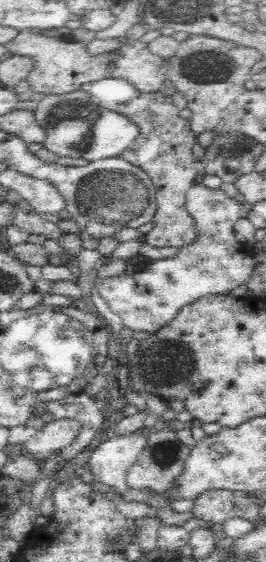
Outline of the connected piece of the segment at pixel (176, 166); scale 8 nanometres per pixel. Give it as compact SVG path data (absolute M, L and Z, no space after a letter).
M112 76L96 83L84 83L82 89L90 93L92 103L125 115L139 128L136 139L119 156L143 169L156 188L157 210L152 219L155 229L145 235L146 243L157 248L189 245L196 238L196 229L187 213L185 197L193 186L199 167L192 154L197 135L191 130L189 122L180 116L171 97L164 97L161 92L141 93L126 80Z

